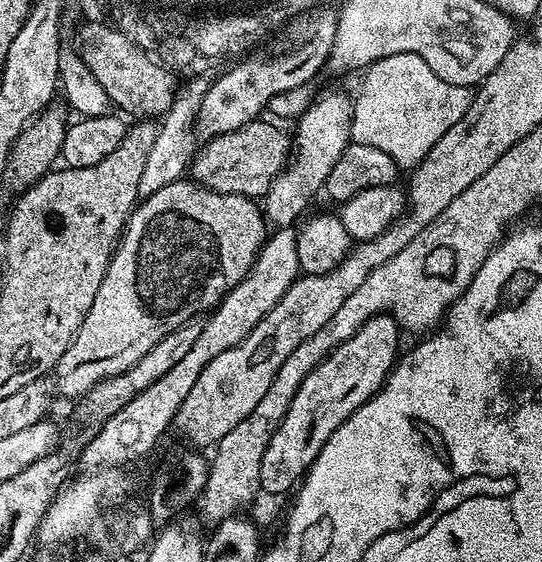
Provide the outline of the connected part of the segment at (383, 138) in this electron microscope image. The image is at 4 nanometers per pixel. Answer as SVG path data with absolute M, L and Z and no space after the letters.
M395 53L391 57L383 57L371 64L364 75L361 92L356 93L353 100L352 142L383 149L401 169L412 169L421 163L431 145L435 145L435 141L439 141L439 137L443 137L443 133L447 133L447 129L451 129L451 125L455 125L455 121L459 121L469 108L470 88L441 79L435 69L415 53Z

